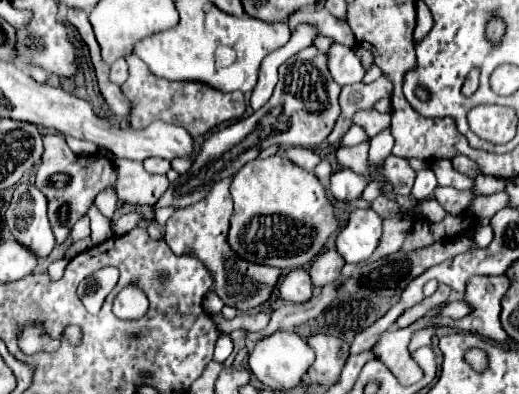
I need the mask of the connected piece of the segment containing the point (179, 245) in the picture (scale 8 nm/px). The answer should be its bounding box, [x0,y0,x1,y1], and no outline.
[164,178,282,312]

